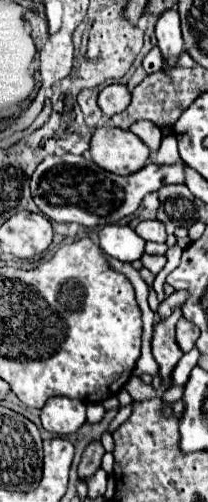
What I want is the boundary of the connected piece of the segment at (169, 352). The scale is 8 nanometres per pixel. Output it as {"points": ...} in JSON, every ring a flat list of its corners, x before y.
{"points":[[175,307,169,317,159,319,159,323,153,325,153,357,159,363,161,377,165,377,163,379,165,385,169,385,171,371,183,355,183,351,175,341,175,325,179,319,181,319,181,309]]}

